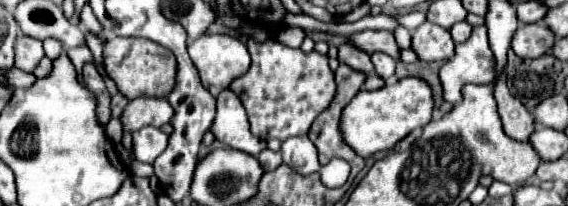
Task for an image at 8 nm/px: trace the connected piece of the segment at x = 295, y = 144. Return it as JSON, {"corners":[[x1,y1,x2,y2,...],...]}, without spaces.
{"corners":[[307,136,287,138,281,146,281,154,283,154,283,162,303,176,313,174,321,168,317,162,317,148]]}

